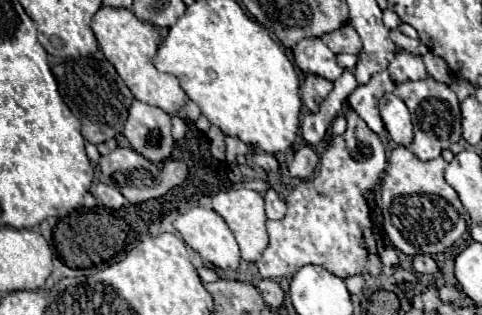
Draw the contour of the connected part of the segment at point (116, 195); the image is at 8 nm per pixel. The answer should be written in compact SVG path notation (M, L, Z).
M96 184L96 196L108 208L122 208L124 202L126 202L126 198L116 188L112 188L108 184Z

